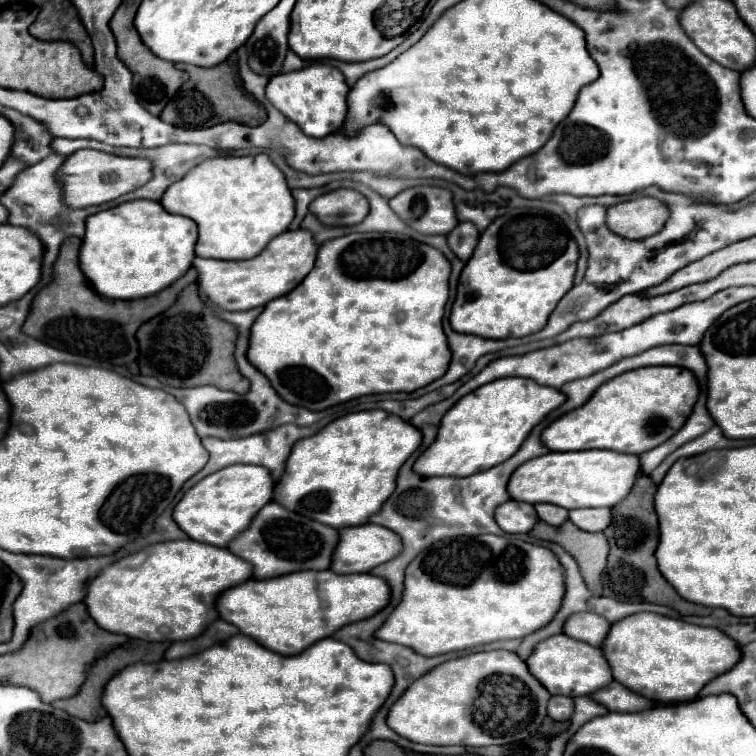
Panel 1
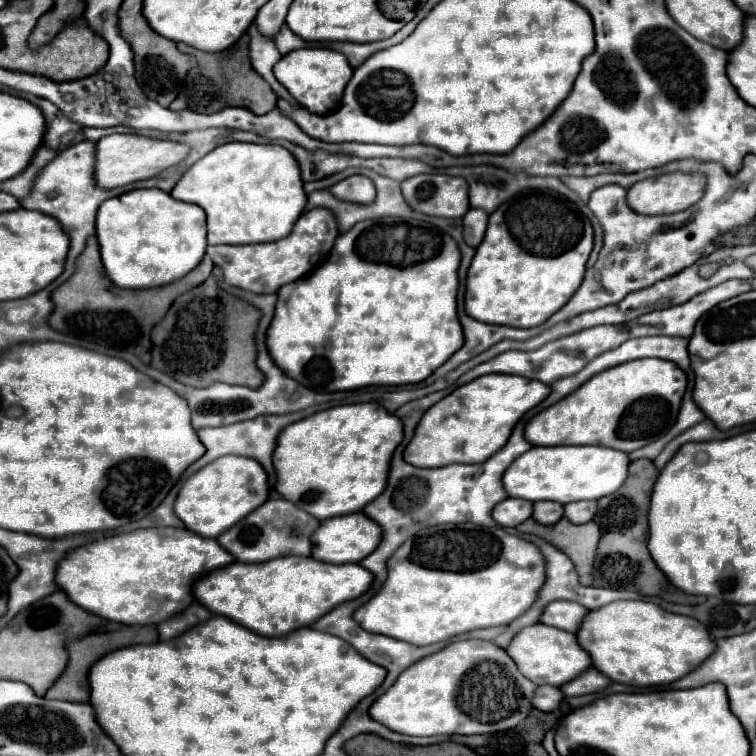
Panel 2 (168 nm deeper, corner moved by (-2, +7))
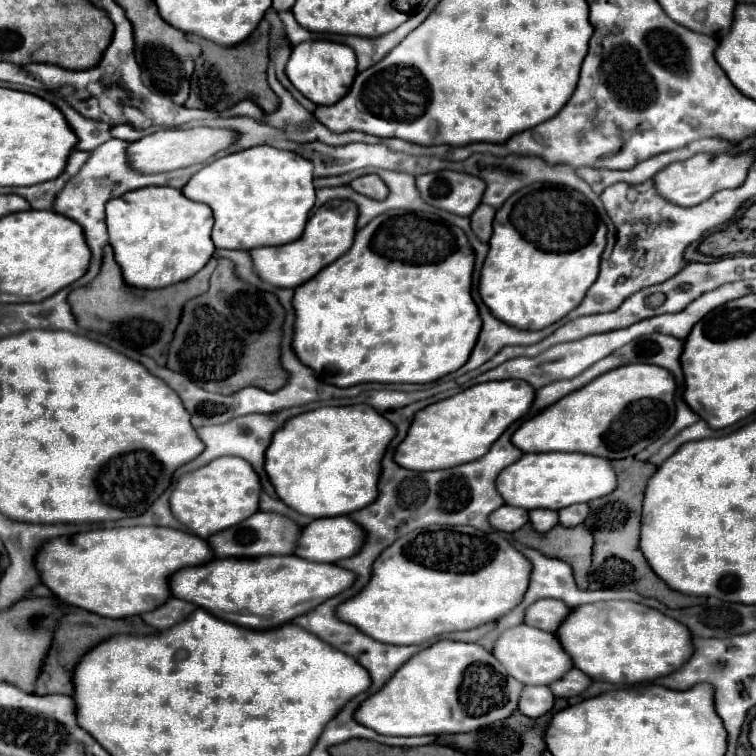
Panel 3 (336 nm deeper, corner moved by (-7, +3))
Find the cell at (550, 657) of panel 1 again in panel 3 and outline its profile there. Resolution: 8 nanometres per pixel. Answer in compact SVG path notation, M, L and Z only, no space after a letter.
M516 625L506 629L494 643L492 655L500 659L500 663L524 685L550 685L552 681L560 679L568 669L572 669L572 659L560 647L556 635L540 631L530 625Z

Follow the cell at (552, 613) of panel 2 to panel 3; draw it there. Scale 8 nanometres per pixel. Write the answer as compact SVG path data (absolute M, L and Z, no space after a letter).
M540 599L532 603L524 615L524 623L544 631L556 631L562 619L568 615L568 607L556 599Z

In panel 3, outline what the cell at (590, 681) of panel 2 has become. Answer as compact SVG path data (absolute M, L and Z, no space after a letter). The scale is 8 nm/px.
M570 669L566 673L566 677L560 677L560 681L554 681L550 685L552 693L556 697L574 697L574 695L580 695L588 685L592 683L592 679L588 675L584 675L580 669Z

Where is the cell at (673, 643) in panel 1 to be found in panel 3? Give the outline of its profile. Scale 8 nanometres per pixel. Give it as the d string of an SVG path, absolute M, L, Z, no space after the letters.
M600 601L580 605L572 609L572 617L568 617L568 621L564 621L560 629L556 629L556 635L560 637L560 641L564 641L564 649L572 653L572 665L576 669L582 669L582 673L586 673L594 681L608 681L618 685L636 685L666 677L668 673L684 665L694 651L692 635L682 623L634 601Z

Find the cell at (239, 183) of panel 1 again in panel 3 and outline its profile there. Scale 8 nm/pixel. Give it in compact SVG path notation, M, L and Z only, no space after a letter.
M268 145L252 147L240 153L226 155L200 169L182 189L182 193L200 203L208 203L214 211L214 233L212 241L222 249L256 249L264 245L286 245L298 239L308 221L308 213L314 207L314 185L312 185L312 163L292 151L280 151Z

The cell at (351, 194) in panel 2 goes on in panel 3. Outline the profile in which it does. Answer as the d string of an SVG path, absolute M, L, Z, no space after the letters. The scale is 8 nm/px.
M362 175L362 177L354 179L350 183L350 187L366 197L372 197L372 199L388 197L388 187L384 185L384 181L380 181L378 175Z

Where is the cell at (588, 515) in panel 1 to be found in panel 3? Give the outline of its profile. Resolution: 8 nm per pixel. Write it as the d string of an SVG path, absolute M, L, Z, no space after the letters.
M580 503L580 505L570 505L558 511L558 523L564 527L576 527L580 525L588 515L588 505Z

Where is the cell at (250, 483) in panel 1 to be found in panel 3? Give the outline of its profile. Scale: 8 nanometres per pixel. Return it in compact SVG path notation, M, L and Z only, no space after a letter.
M218 457L212 465L204 465L204 469L180 475L170 495L170 511L194 535L208 539L254 515L258 511L258 495L260 481L248 461L240 457Z

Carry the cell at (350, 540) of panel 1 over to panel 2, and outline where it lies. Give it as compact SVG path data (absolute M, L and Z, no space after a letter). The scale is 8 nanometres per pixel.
M351 513L343 517L331 517L321 523L319 531L315 533L315 547L313 547L313 557L325 563L359 563L363 557L371 555L375 551L375 545L381 541L383 529L375 525L365 513Z

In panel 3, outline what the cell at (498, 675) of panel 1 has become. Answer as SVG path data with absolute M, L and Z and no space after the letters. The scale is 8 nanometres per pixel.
M436 641L408 659L380 691L370 695L354 711L354 719L380 735L442 735L468 733L506 719L518 707L522 683L506 673L490 651L476 643Z

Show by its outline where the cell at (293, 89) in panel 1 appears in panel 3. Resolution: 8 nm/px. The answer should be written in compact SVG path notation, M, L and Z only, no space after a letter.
M312 39L312 41L294 45L288 65L286 65L286 75L290 83L306 99L314 101L316 105L334 105L336 101L340 101L350 91L350 85L356 73L358 73L356 55L352 53L352 49L348 49L348 45L334 43L328 39Z

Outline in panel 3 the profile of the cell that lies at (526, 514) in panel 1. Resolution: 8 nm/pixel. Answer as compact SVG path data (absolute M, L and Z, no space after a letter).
M502 505L500 509L496 509L494 513L490 513L488 517L490 525L498 531L504 533L514 533L518 531L524 523L528 523L528 511L520 509L520 507L510 507L510 505Z

